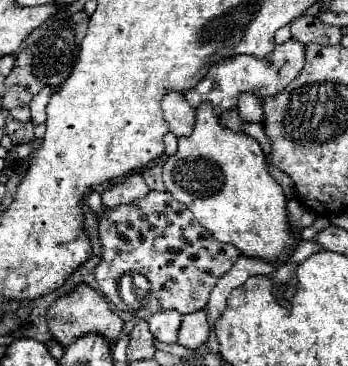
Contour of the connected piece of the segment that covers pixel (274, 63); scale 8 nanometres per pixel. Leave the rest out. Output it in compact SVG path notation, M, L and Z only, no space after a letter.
M288 40L284 44L278 44L274 48L274 52L262 60L256 60L252 56L230 56L230 58L214 64L210 68L210 72L206 74L206 78L200 80L200 84L196 88L186 92L184 98L194 110L198 110L198 106L202 102L210 102L214 112L220 116L224 112L238 108L238 98L244 92L254 94L260 100L276 96L278 92L282 92L282 88L286 88L286 84L290 84L294 78L298 78L298 72L302 72L302 64L304 64L304 56L306 56L304 50L306 48L302 44L298 44L298 40Z

